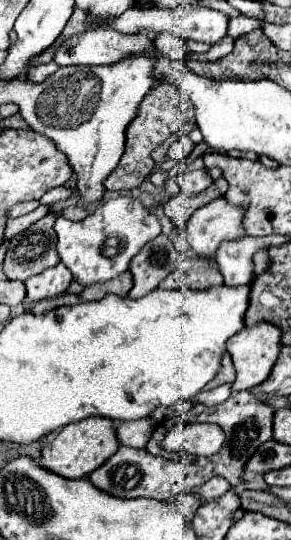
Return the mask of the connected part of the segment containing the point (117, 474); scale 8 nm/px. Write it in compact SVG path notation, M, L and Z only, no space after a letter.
M120 446L118 452L100 466L100 470L92 472L88 480L104 490L106 494L112 494L116 498L154 498L154 500L170 500L182 490L186 490L184 484L184 470L182 464L176 460L164 460L158 456L148 454L146 450L134 450Z

